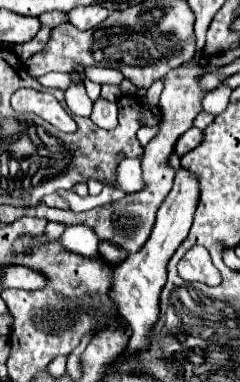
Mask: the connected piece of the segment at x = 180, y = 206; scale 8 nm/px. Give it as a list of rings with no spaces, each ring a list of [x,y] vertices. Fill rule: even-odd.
[[[178,169],[176,177],[174,177],[174,187],[158,209],[156,223],[154,223],[154,229],[152,229],[148,241],[142,245],[140,251],[136,251],[134,255],[128,255],[126,261],[122,261],[116,267],[110,295],[114,301],[118,301],[118,311],[132,325],[132,337],[128,343],[128,351],[140,351],[148,345],[148,341],[146,341],[148,329],[156,323],[158,313],[160,313],[158,299],[160,299],[160,291],[164,287],[164,279],[166,279],[166,263],[172,257],[178,243],[184,241],[190,231],[192,215],[196,209],[196,199],[198,199],[196,177],[188,175],[188,171],[184,171],[184,169]]]

